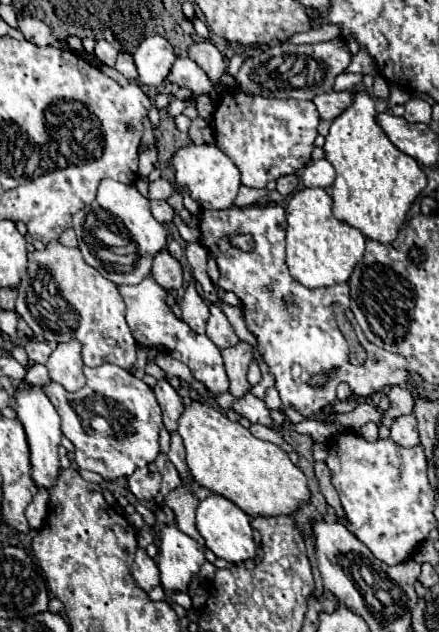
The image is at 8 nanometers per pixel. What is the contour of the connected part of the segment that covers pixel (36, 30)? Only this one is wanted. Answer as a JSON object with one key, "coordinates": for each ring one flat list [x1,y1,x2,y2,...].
{"coordinates":[[18,17,18,31,34,45,38,47,46,47,46,45,54,45,54,37,52,31,46,23,42,23,40,19,30,19,30,17]]}

